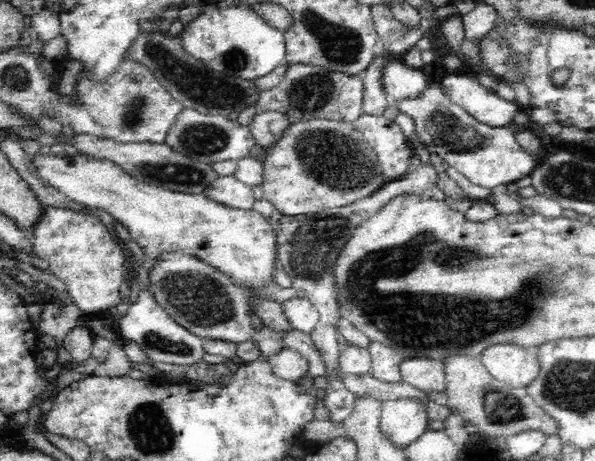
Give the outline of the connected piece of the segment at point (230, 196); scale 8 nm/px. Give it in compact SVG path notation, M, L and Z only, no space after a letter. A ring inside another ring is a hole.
M234 175L221 176L206 189L205 196L240 210L252 209L255 202L251 187L242 184Z

